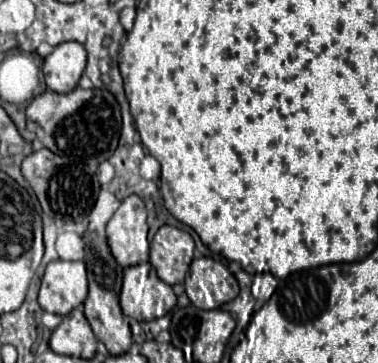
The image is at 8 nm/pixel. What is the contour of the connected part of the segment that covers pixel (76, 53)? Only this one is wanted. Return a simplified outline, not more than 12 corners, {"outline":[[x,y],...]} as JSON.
{"outline":[[75,41],[57,45],[43,63],[47,87],[73,91],[87,53]]}

